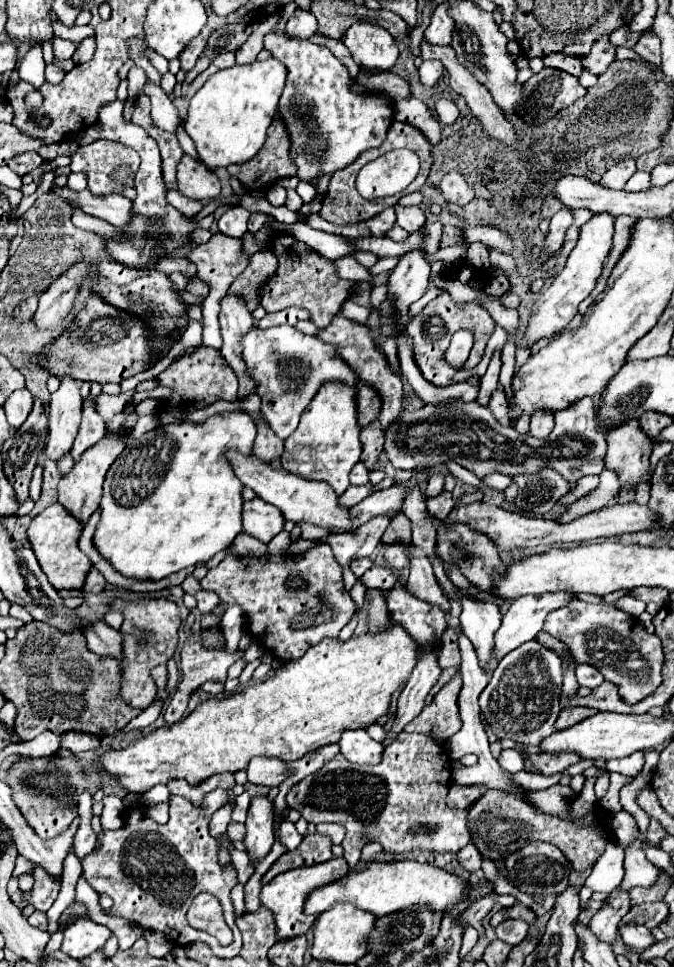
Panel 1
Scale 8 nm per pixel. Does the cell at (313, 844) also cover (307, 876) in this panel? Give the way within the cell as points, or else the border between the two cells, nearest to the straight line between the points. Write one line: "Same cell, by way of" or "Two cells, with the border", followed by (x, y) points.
Two cells, with the border (263, 886), (270, 883), (280, 873), (285, 873), (290, 869), (297, 869), (298, 867), (317, 865), (318, 863), (329, 861), (333, 857)

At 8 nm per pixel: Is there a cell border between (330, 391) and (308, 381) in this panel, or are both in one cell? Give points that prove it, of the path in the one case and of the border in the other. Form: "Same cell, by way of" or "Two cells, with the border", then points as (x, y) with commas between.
Two cells, with the border (285, 440), (298, 427), (302, 413), (310, 404), (312, 397), (318, 392), (323, 382), (340, 380), (347, 384), (355, 384)

